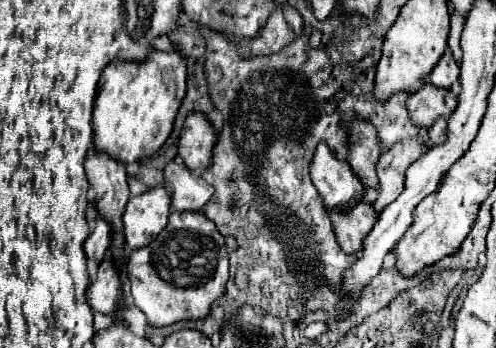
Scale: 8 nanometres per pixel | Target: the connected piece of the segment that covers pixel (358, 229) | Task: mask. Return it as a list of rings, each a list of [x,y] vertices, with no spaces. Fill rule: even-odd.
[[[359,202],[359,206],[349,210],[347,214],[337,214],[333,210],[329,212],[329,216],[335,228],[339,246],[349,254],[357,254],[363,250],[365,236],[373,230],[373,224],[379,218],[379,214],[367,202]]]

